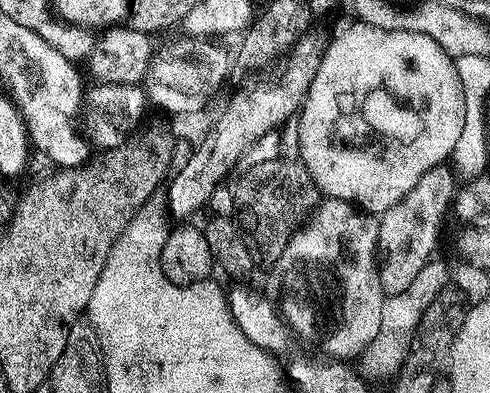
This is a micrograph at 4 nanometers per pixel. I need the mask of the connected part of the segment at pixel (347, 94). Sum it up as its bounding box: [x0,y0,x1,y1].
[297,22,463,214]

